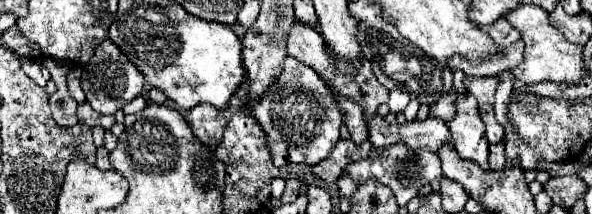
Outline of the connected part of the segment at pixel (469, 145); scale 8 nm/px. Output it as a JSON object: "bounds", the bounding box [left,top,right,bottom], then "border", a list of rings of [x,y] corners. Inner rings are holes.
{"bounds":[448,94,490,170],"border":[[[466,94],[458,100],[458,112],[454,120],[448,122],[448,130],[452,134],[452,142],[460,158],[472,160],[480,164],[484,170],[490,170],[488,140],[484,138],[484,124],[480,122],[476,98],[472,98],[472,94]]]}

